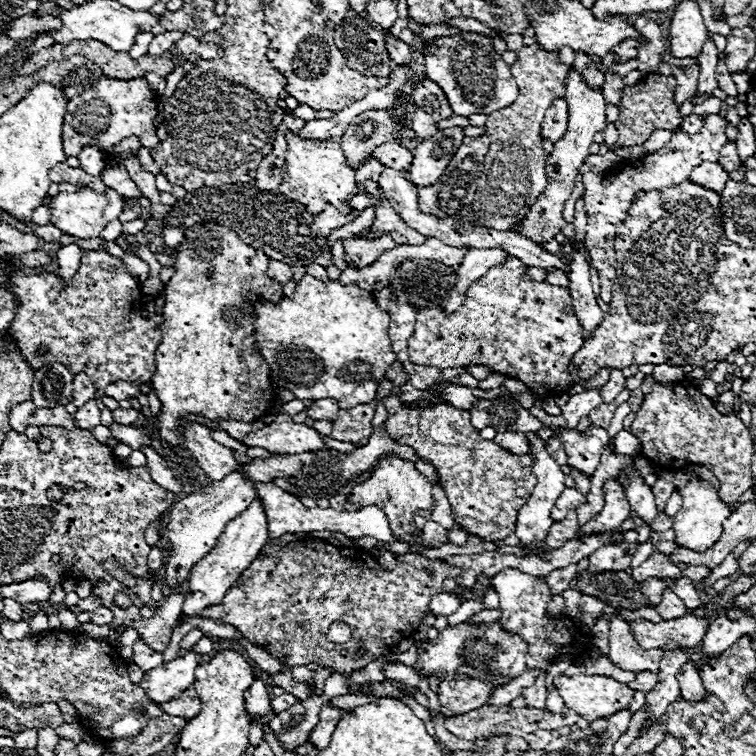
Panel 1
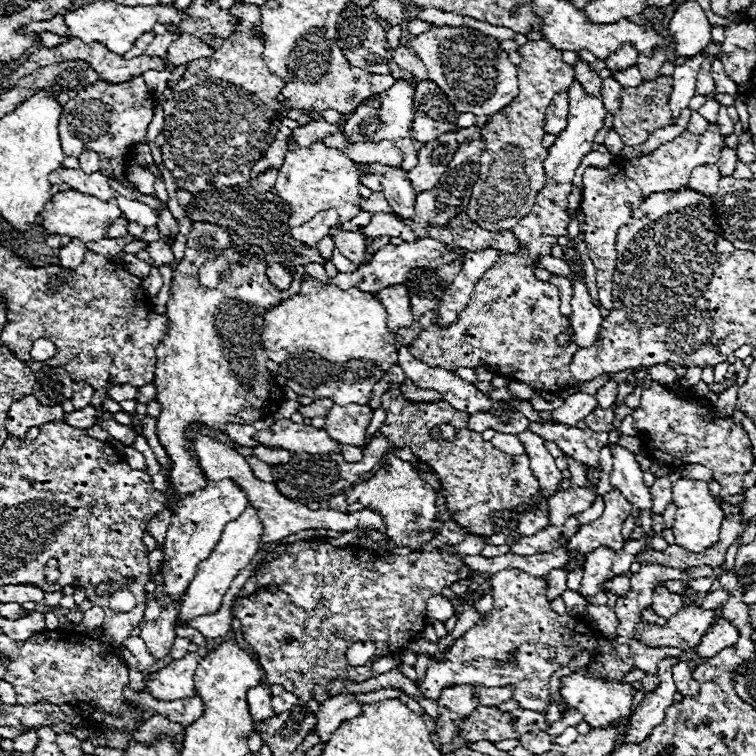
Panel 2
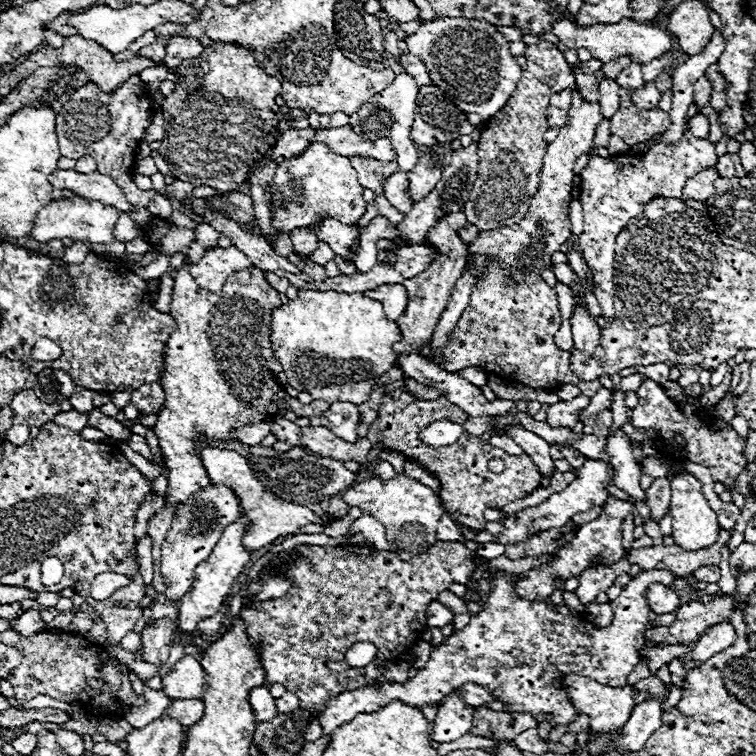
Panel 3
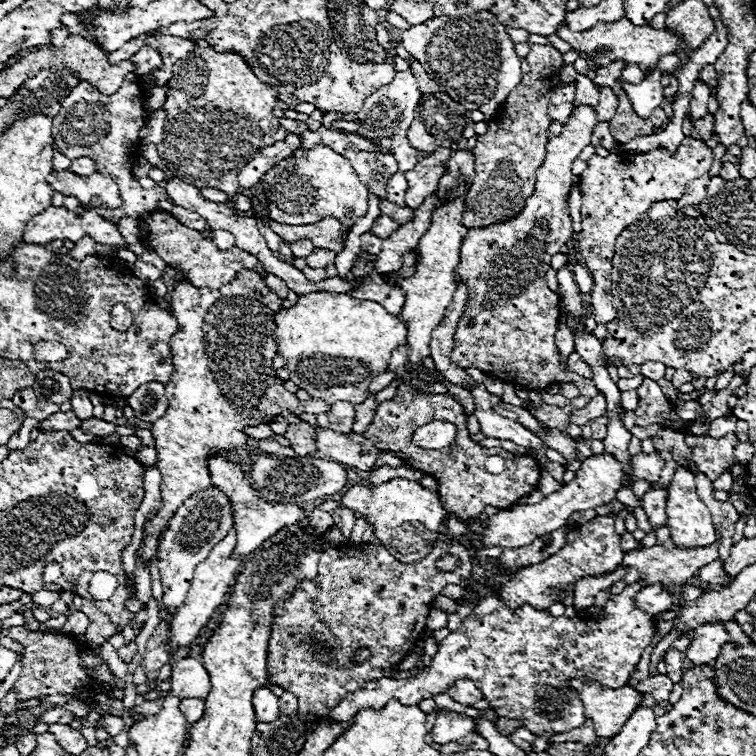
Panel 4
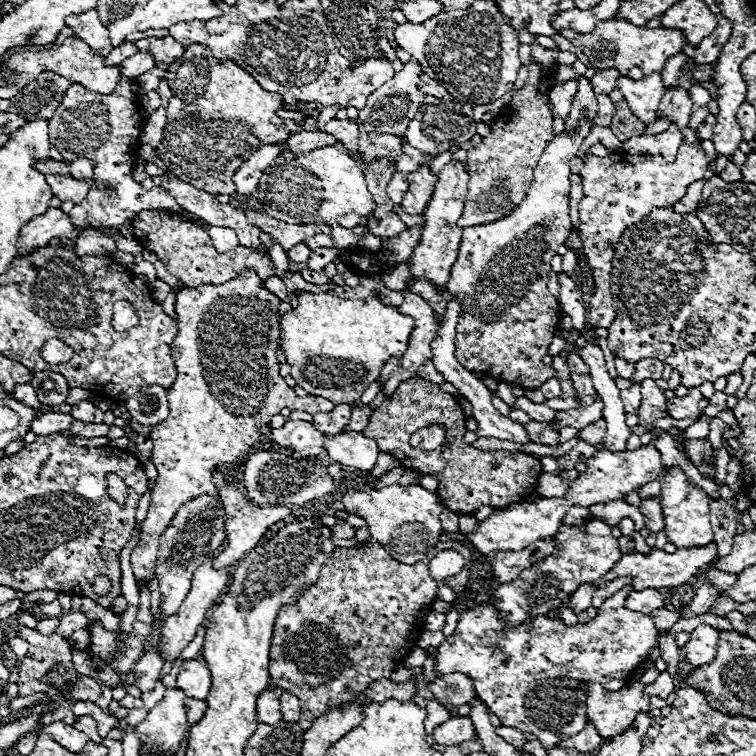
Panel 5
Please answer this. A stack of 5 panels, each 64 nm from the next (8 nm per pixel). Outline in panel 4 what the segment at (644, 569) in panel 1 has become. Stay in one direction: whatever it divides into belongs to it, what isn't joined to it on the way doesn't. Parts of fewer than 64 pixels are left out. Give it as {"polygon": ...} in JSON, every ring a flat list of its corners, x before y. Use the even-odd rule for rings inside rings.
{"polygon":[[634,582,634,584,628,584,618,596,612,596,604,606,606,618,598,620,598,622,594,622,594,620,586,622,582,618,552,616,548,610,536,610,530,604,522,604,516,610,510,610,500,600,500,596,494,592,486,600,482,600,470,616,466,616,466,620,460,624,458,630,450,632,440,642,438,652,434,654,430,666,422,668,418,672,418,676,410,676,406,680,392,680,392,678,372,680,372,682,364,684,364,688,360,688,360,692,346,694,332,708,328,718,336,720,336,722,348,722,362,708,376,708,378,710,384,704,388,704,388,700,392,700,392,698,400,700,402,704,418,704,420,700,432,698,436,694,444,694,458,678,470,678,476,684,476,688,482,690,484,698,496,708,496,714,522,720,524,728,532,730,536,736,544,734,546,738,552,738,558,732,568,732,572,728,578,728,578,726,582,726,586,716,584,716,584,710,582,710,578,696,568,688,568,678,584,676,584,678,602,682,608,688,622,688,628,682,632,670,636,668,644,648,652,644,656,624,654,624,652,616,648,616,644,610,640,610,636,606,634,596,640,590,642,590,642,582],[560,720,564,720,564,724,568,722,572,726,560,728]]}

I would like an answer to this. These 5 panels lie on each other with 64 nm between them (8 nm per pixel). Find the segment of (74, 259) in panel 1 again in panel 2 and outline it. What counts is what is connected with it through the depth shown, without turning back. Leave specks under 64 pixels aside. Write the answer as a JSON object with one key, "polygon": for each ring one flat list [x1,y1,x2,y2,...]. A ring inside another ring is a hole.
{"polygon":[[72,240,68,246,62,246,58,252,60,266,64,266,70,272,76,270,84,262,84,252,86,252,86,246,80,240]]}

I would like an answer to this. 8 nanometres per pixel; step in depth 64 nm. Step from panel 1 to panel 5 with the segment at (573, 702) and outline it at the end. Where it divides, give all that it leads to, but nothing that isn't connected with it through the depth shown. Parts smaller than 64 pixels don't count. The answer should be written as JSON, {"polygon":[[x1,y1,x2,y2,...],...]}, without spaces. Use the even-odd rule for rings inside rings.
{"polygon":[[654,647,648,657,648,660,650,660,650,669,644,674,643,679,641,681,628,682,618,692,608,692,600,684,596,684,596,682,582,682,584,688,588,690,586,716,596,726,596,730,598,730,600,736,604,736,604,738,618,736,628,724,632,724,632,720,636,718,636,712,648,712,648,700,650,700,650,696,644,694,644,688,658,677,659,671,656,669,655,663,660,656,660,649]]}

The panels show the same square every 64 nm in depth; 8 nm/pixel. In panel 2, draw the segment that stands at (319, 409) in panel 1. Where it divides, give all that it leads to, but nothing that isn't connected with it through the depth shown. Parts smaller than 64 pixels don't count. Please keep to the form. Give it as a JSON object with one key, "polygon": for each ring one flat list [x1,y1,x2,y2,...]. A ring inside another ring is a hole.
{"polygon":[[322,398,322,400,316,400,316,402,312,402,310,406,300,406,300,414,304,416,304,418,318,418,318,416,326,416,328,414,328,410,334,406,334,402,332,400,326,400,326,398]]}

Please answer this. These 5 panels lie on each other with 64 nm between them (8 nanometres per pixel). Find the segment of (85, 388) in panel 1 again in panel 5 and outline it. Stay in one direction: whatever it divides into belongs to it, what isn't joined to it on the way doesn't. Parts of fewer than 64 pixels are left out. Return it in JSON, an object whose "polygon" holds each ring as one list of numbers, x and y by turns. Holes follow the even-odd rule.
{"polygon":[[80,400,78,404,72,406,70,414,80,420,80,422,92,422,94,420,94,404,88,400]]}

